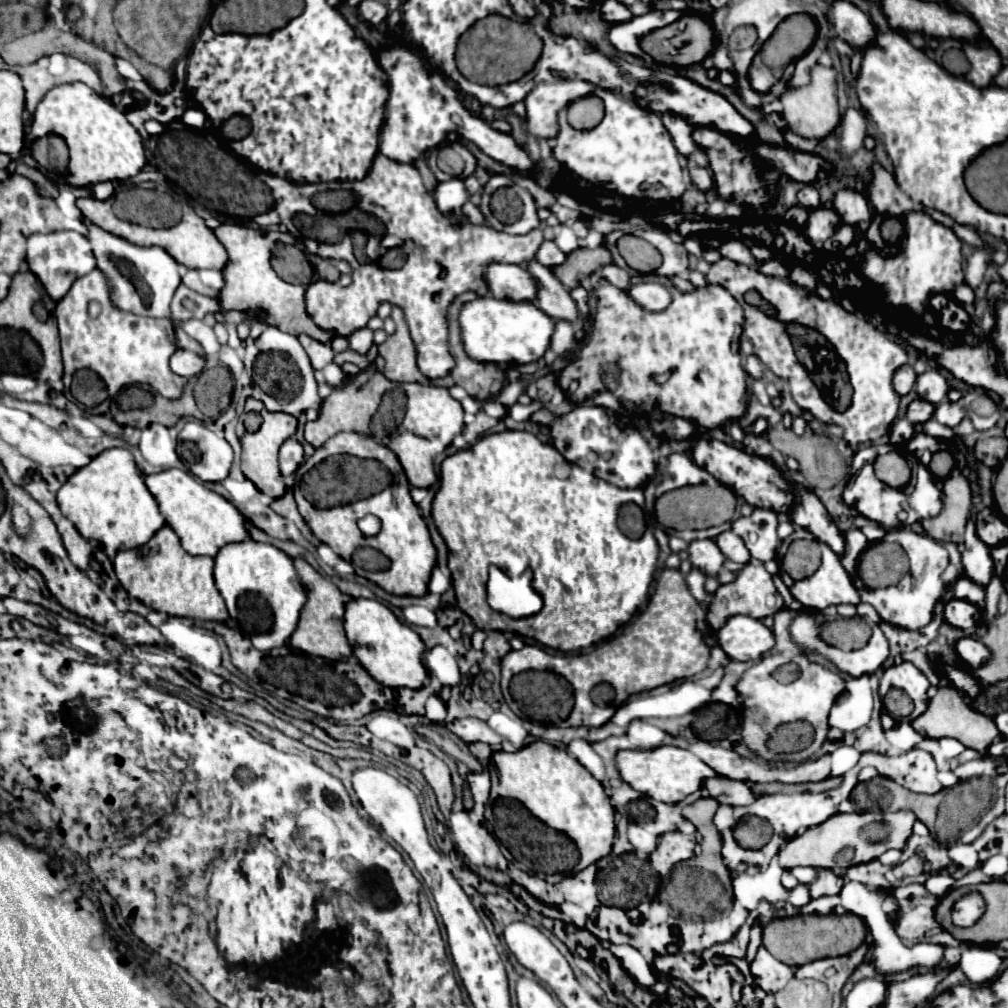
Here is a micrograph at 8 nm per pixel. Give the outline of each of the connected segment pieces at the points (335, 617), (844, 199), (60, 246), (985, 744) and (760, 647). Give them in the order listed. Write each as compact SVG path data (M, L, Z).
M294 559L294 567L302 579L302 585L306 587L308 593L308 601L300 613L300 623L298 629L292 633L290 637L290 645L294 649L300 649L308 655L316 655L316 657L324 657L330 661L338 661L340 657L350 657L352 655L352 647L346 639L344 633L344 595L340 593L340 589L326 579L324 575L320 575L312 565L308 565L304 559Z
M844 189L844 191L838 191L834 195L834 209L838 211L838 215L842 217L844 223L848 225L858 225L858 223L866 223L870 221L870 207L868 207L868 201L864 199L862 193L858 191L850 191L850 189Z
M54 231L54 233L30 235L26 261L30 265L30 271L42 281L42 285L46 287L46 291L54 301L62 299L78 277L84 277L96 267L90 241L76 231Z
M940 687L936 691L936 695L930 699L928 709L918 719L912 721L912 727L922 737L932 737L932 739L952 737L952 739L958 739L966 747L976 749L980 753L984 753L1000 737L1000 731L998 731L998 727L996 727L992 717L988 717L984 713L978 713L978 711L960 711L960 707L948 707L948 699L944 703L944 687Z
M736 615L716 633L720 647L734 661L756 661L774 647L774 633L758 619Z

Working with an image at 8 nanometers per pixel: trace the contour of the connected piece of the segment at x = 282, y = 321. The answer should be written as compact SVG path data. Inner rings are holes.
M220 225L218 229L214 229L218 241L226 247L228 251L228 263L222 269L224 275L224 289L220 291L220 305L222 311L230 311L230 309L238 309L238 311L246 311L250 315L254 315L256 319L266 321L268 325L274 325L290 335L308 335L316 341L328 343L334 333L326 333L324 329L318 329L316 325L312 325L306 309L304 309L304 291L306 287L296 287L292 283L282 281L276 271L270 265L272 259L272 245L282 241L282 243L290 243L292 237L278 233L278 231L262 231L262 229L248 229L242 225Z

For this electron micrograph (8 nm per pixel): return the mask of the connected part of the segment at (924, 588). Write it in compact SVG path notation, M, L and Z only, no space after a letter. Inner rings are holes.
M904 529L888 531L884 541L896 541L904 547L904 551L910 557L910 571L902 577L898 585L892 585L892 587L884 587L884 589L860 587L858 589L860 599L864 603L870 603L884 621L892 621L904 629L922 629L932 621L934 607L942 599L942 593L946 591L942 573L948 567L948 551L936 539L928 535L918 535L914 531L904 531Z

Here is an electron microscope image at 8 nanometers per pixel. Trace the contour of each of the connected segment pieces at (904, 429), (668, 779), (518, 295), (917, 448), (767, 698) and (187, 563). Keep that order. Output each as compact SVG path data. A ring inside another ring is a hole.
M898 419L890 431L892 445L904 445L914 435L914 425L908 419Z
M656 747L650 751L620 751L616 755L616 765L622 779L636 791L646 793L648 797L662 803L680 803L686 795L698 791L702 783L710 777L716 777L704 761L700 761L692 751L680 747Z
M490 263L486 265L484 279L488 283L488 291L496 299L508 299L508 301L536 299L536 283L530 277L530 273L520 265Z
M916 433L910 441L908 441L908 449L916 455L916 459L924 465L930 463L932 455L942 447L942 441L936 437L930 437L926 433Z
M798 653L792 657L792 663L786 663L784 655L766 655L762 657L758 663L754 663L738 681L736 685L740 697L744 699L744 725L742 725L742 741L758 755L762 755L764 759L772 759L772 761L806 761L812 753L816 753L822 743L827 740L829 730L828 717L830 707L834 705L836 697L846 689L846 681L826 669L824 665L818 665L814 661L810 661L804 653ZM786 665L786 681L780 683L776 677L776 671ZM790 721L810 721L816 735L814 741L798 751L798 753L772 753L768 749L768 741L776 735L776 727L782 723L790 723Z
M164 525L146 545L138 549L118 551L114 569L128 595L154 611L202 621L228 619L226 603L222 601L222 595L214 585L214 559L194 557L186 553L180 545L178 535L168 525Z

